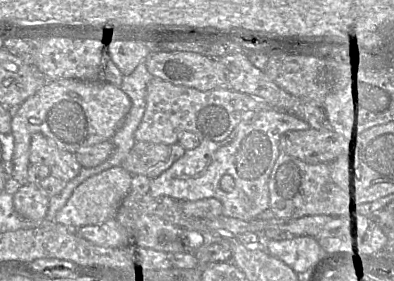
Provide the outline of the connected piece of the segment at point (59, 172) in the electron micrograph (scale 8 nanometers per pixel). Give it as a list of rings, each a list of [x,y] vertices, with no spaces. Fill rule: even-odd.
[[[40,132],[33,134],[31,138],[30,163],[48,166],[51,175],[66,183],[75,178],[82,169],[73,153],[59,149]]]

